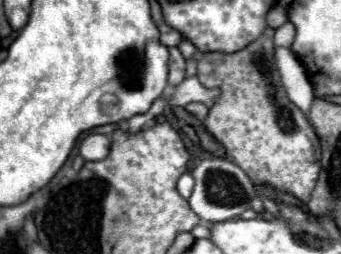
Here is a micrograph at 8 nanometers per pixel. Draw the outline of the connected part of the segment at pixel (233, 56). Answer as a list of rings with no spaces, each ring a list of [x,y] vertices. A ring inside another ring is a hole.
[[[270,27],[236,53],[202,53],[198,57],[198,79],[206,87],[218,87],[222,91],[204,125],[254,183],[272,185],[306,201],[320,173],[320,141],[308,117],[286,97],[286,91],[276,91],[282,87],[274,83],[272,71],[274,29]]]

